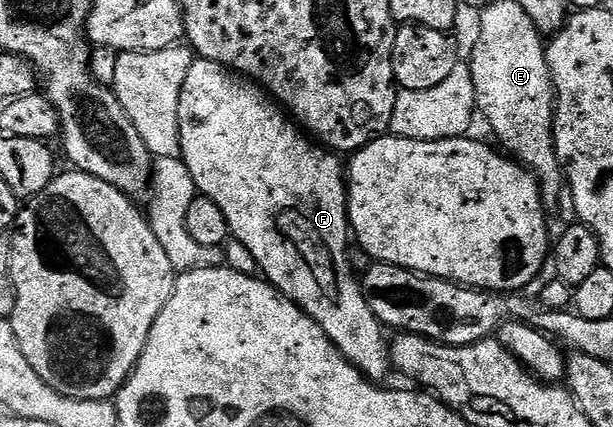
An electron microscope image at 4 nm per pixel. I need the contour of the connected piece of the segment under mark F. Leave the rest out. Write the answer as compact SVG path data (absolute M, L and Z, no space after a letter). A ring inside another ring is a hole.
M203 59L193 60L192 66L186 73L185 82L182 84L181 97L178 99L178 131L180 132L180 157L183 158L190 175L193 176L197 194L208 197L214 203L218 203L218 207L222 207L222 215L226 215L230 237L237 240L238 243L242 243L246 250L250 251L263 280L274 286L284 297L289 297L306 315L310 315L310 319L314 319L314 323L318 323L318 327L322 327L322 331L326 331L326 335L332 340L334 347L338 347L338 351L359 373L363 373L373 382L383 382L383 377L390 373L390 345L386 337L384 341L385 330L382 328L380 320L374 315L374 311L370 311L364 293L360 290L357 274L352 274L352 265L348 262L350 226L348 224L348 187L345 162L335 152L321 147L315 140L305 136L289 120L285 110L259 85L233 73L225 65Z

